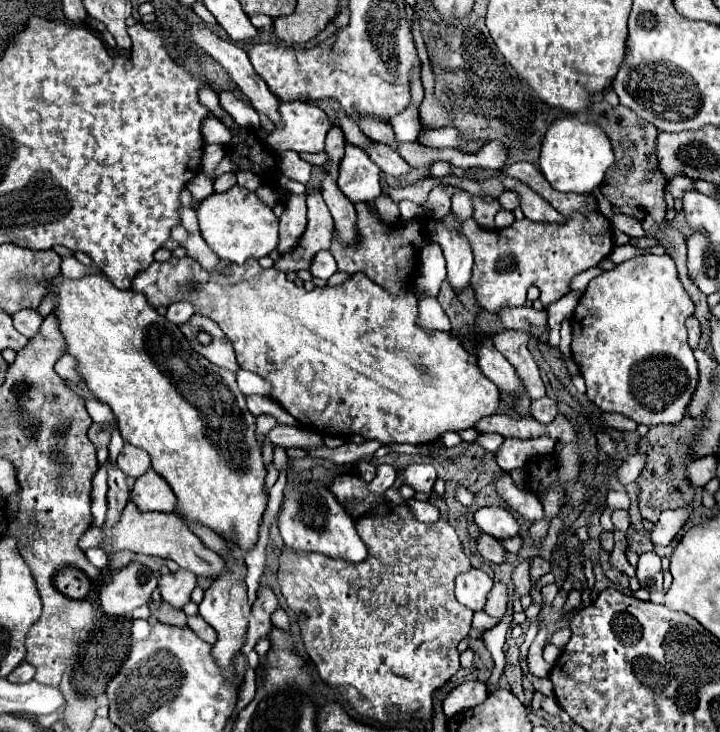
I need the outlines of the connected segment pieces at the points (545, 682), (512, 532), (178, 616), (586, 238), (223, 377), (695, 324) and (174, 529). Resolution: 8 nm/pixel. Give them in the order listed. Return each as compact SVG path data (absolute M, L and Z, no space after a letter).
M527 661L521 663L521 668L524 676L526 676L534 686L535 691L543 693L545 696L553 696L553 685L549 677L539 678L531 674L528 669Z
M481 507L475 511L473 517L475 517L475 523L479 525L479 529L495 539L515 537L519 531L517 521L503 507Z
M149 601L149 609L151 615L161 621L161 623L169 623L169 625L187 625L187 615L183 611L177 611L175 607L171 607L167 601Z
M527 161L511 163L503 169L507 177L519 179L537 191L547 203L551 203L563 217L565 223L533 223L529 219L515 221L511 227L493 229L491 233L469 219L461 225L463 235L469 239L475 255L471 285L475 289L477 303L495 313L501 307L521 307L527 299L527 289L537 285L541 289L541 303L549 305L563 295L569 293L571 279L595 267L601 259L605 259L613 249L613 229L607 217L603 217L597 209L597 201L593 193L575 195L575 193L557 193L549 181L545 181L543 173Z
M97 273L97 275L83 275L81 279L67 279L63 275L57 275L53 277L51 281L47 281L47 289L49 289L49 295L53 297L55 301L55 317L57 317L57 323L59 323L59 331L63 333L65 337L65 343L67 343L67 353L71 357L75 357L77 361L77 373L83 377L83 381L87 383L87 387L93 391L93 395L111 407L115 419L117 419L117 427L121 431L121 437L135 445L135 447L141 447L149 453L151 457L151 467L171 485L173 493L177 495L177 503L179 503L179 515L183 515L185 519L191 519L191 521L199 521L207 527L211 527L215 533L219 533L221 537L229 537L231 531L235 529L237 533L237 541L239 541L239 547L249 551L255 543L257 543L257 531L259 531L259 523L261 523L261 517L263 517L263 511L267 507L267 497L263 495L263 481L265 481L265 467L263 467L263 459L261 459L261 445L257 443L257 435L255 435L255 417L247 411L247 405L245 405L245 397L239 393L237 389L237 381L235 381L235 373L231 371L225 371L213 363L209 363L205 357L201 357L199 353L195 355L189 341L185 339L185 335L181 333L181 329L177 325L173 325L171 321L167 321L163 315L159 315L153 307L149 307L147 299L133 291L133 289L117 289L113 283L107 281L105 275Z
M689 317L687 319L687 331L689 331L689 345L693 349L697 349L699 337L701 337L701 329L699 329L699 321L695 317Z
M133 501L127 503L125 513L121 515L119 525L113 529L105 529L105 545L101 545L105 551L121 551L129 549L135 553L145 555L157 555L157 557L169 557L179 567L193 571L195 575L209 575L217 577L223 571L223 559L207 549L201 539L185 525L185 519L181 519L175 513L155 513L155 511L141 511Z

